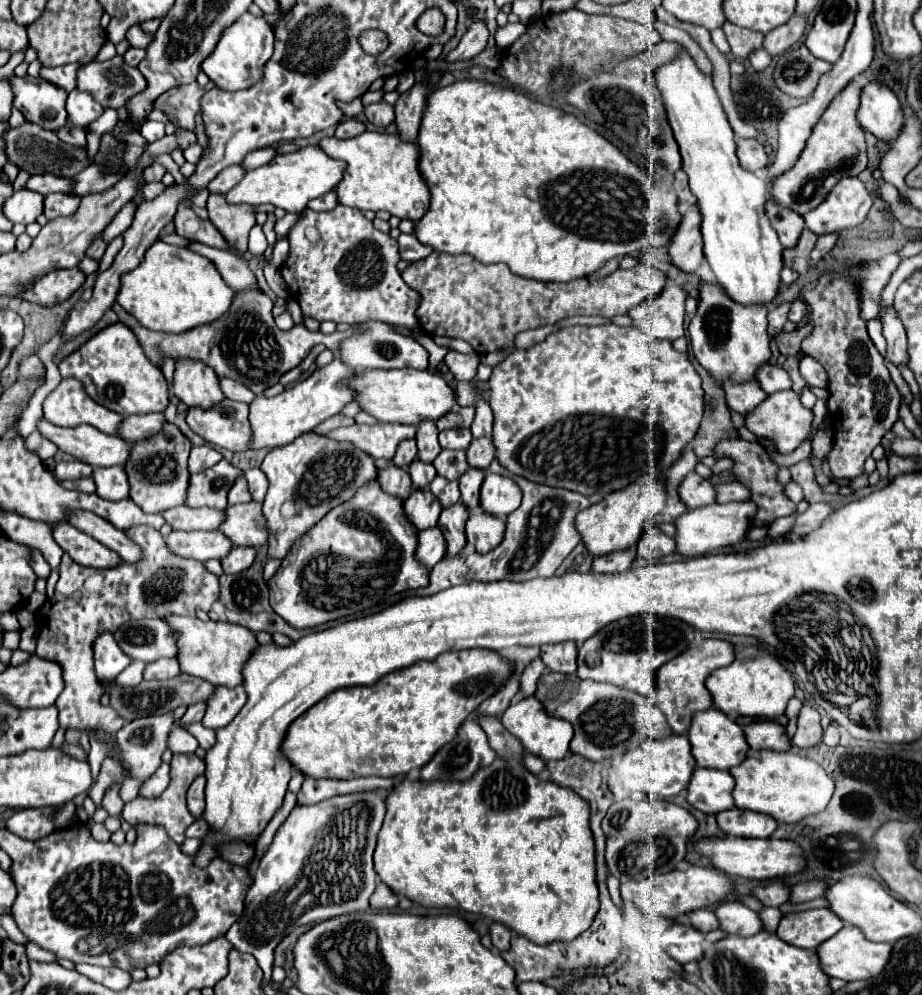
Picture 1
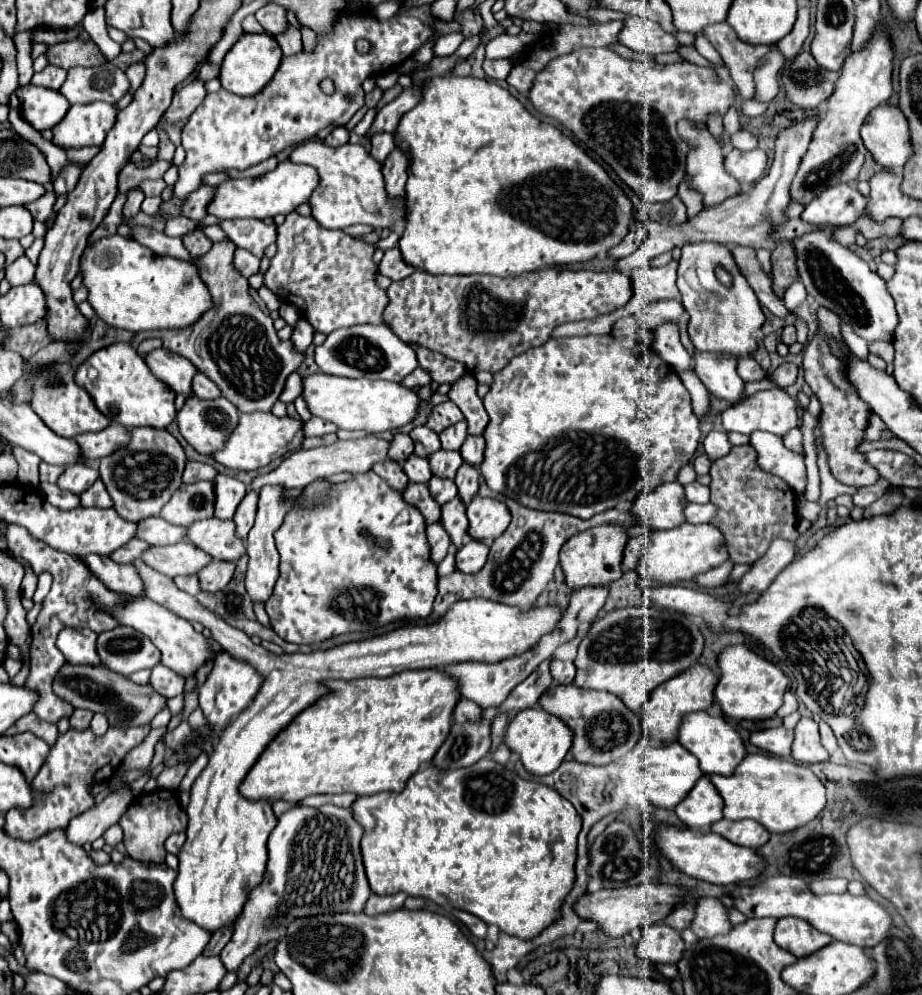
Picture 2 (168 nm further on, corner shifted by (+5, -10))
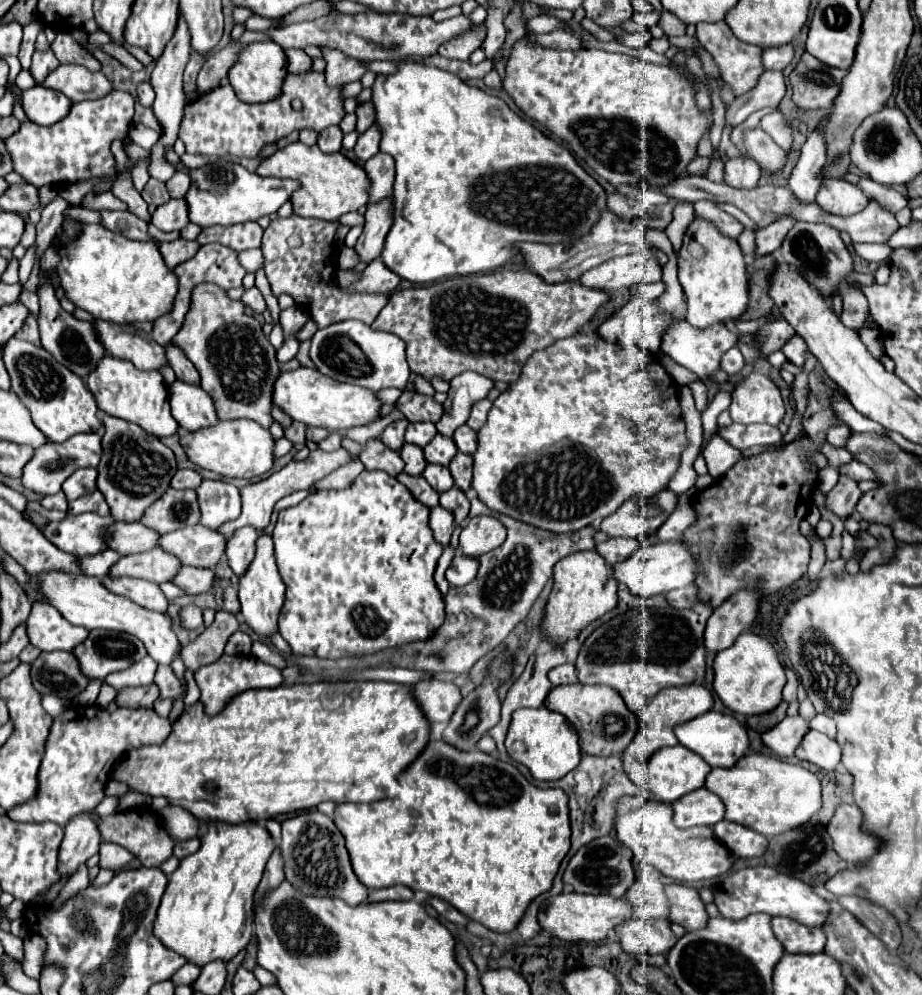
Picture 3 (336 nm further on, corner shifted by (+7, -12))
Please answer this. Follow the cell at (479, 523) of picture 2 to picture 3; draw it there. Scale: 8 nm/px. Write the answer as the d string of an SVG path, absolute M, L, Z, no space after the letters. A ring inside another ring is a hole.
M480 515L468 519L460 533L460 549L466 557L478 559L484 553L494 551L506 539L504 525L490 515Z

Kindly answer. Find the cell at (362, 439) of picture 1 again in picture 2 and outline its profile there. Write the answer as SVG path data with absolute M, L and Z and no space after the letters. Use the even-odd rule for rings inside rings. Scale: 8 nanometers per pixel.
M366 435L362 439L354 439L354 441L336 441L332 445L322 445L318 449L298 449L292 455L288 455L274 471L270 471L268 475L260 475L252 481L250 489L260 491L262 485L284 485L288 489L292 487L304 487L308 485L312 479L316 477L330 477L334 473L342 473L342 471L350 471L350 473L368 473L376 463L384 463L388 459L388 447L390 441L376 437L376 435Z

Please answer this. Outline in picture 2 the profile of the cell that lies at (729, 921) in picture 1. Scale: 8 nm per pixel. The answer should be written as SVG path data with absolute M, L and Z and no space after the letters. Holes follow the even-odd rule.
M702 897L696 903L696 919L690 927L698 939L710 939L716 935L726 935L732 931L732 923L728 919L728 911L722 901L712 897Z

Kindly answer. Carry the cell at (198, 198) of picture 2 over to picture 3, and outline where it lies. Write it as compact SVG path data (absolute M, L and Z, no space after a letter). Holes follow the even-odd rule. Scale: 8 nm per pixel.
M170 199L152 213L152 223L160 231L180 231L188 225L188 209L184 199Z

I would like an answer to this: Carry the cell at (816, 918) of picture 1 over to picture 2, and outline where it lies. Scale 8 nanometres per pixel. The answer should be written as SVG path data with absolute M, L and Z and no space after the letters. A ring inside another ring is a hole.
M782 917L774 929L774 941L778 947L794 953L796 957L808 957L814 951L832 943L828 933L814 929L808 921L798 917Z

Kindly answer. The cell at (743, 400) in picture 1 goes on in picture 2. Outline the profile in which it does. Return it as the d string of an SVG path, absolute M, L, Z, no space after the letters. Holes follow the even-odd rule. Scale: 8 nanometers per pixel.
M694 353L694 371L706 389L730 405L738 405L746 399L744 381L736 371L736 359L724 359L720 355L700 355Z

